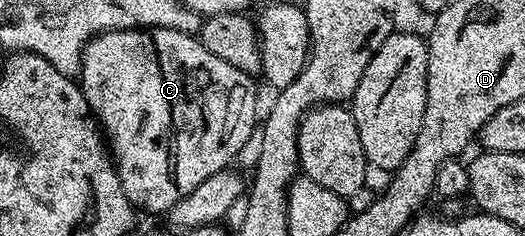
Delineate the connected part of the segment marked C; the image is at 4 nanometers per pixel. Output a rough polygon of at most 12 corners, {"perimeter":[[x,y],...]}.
{"perimeter":[[111,29],[78,84],[137,210],[170,211],[257,128],[193,34]]}

